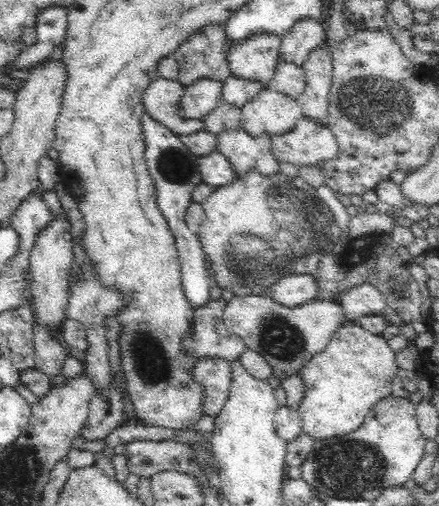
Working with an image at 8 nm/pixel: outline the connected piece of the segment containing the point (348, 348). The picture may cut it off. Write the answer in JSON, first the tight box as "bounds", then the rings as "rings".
{"bounds":[298,321,401,440],"rings":[[[355,321],[343,322],[331,336],[323,351],[315,353],[309,359],[300,373],[305,385],[304,396],[298,405],[298,414],[301,418],[302,432],[311,439],[323,440],[355,431],[363,425],[369,415],[371,407],[384,397],[392,395],[395,376],[401,372],[395,362],[395,352],[391,350],[383,336],[363,329]]]}

